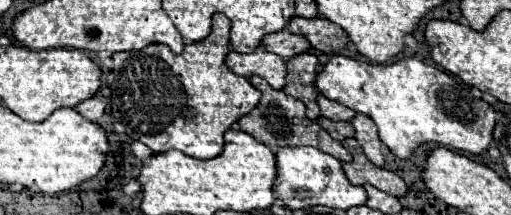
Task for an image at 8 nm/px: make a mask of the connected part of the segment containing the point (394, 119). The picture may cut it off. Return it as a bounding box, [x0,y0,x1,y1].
[315,54,495,158]

